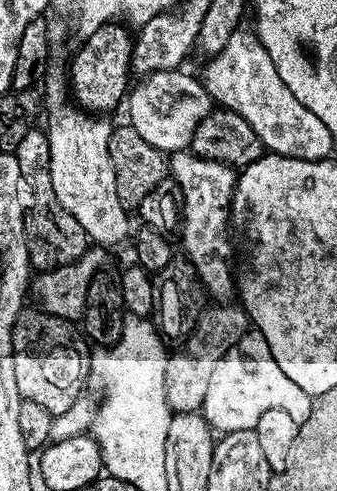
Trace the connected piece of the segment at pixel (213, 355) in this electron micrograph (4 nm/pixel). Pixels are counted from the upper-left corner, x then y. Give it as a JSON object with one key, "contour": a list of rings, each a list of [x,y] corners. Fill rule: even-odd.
{"contour":[[[215,303],[215,306],[204,308],[199,321],[193,327],[191,336],[187,338],[182,346],[183,353],[172,352],[165,363],[165,399],[168,401],[172,414],[197,413],[202,410],[205,403],[205,394],[209,391],[209,383],[213,383],[213,370],[221,363],[225,351],[233,347],[249,331],[249,318],[246,311],[238,304]]]}

